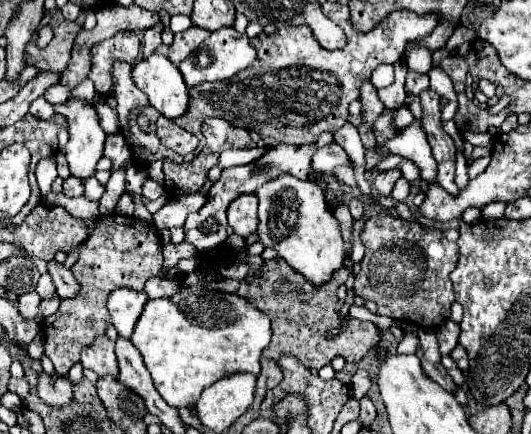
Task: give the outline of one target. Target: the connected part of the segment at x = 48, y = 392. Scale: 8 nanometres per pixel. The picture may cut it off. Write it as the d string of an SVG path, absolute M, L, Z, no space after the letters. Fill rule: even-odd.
M38 372L38 396L50 406L64 406L72 400L72 382L68 376Z

